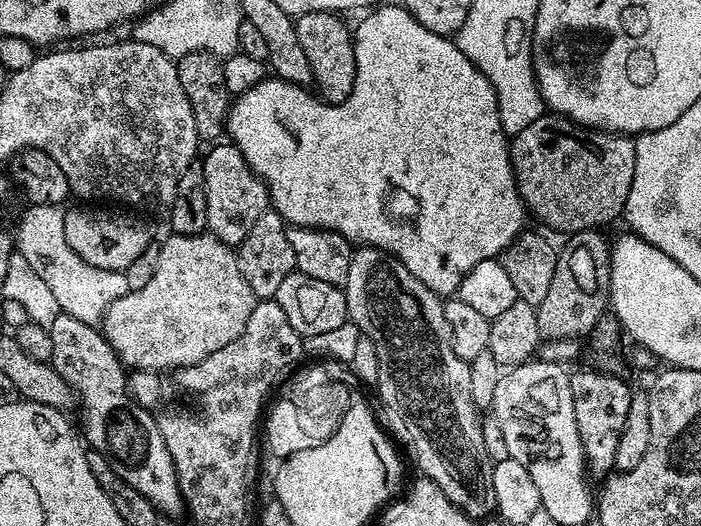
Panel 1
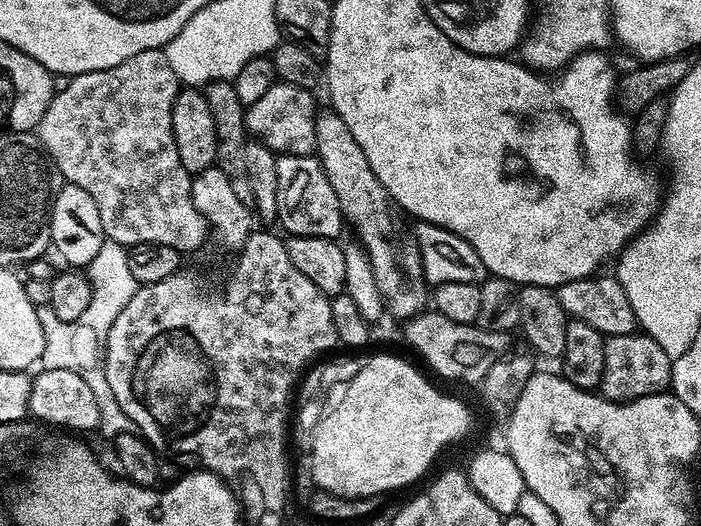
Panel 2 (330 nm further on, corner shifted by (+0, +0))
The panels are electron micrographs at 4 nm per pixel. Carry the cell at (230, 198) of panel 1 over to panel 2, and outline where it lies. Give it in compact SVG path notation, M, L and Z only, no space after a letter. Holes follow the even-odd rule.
M277 82L258 98L258 102L247 105L244 121L249 133L271 152L290 156L310 156L316 151L316 117L318 107L313 93L307 88Z

